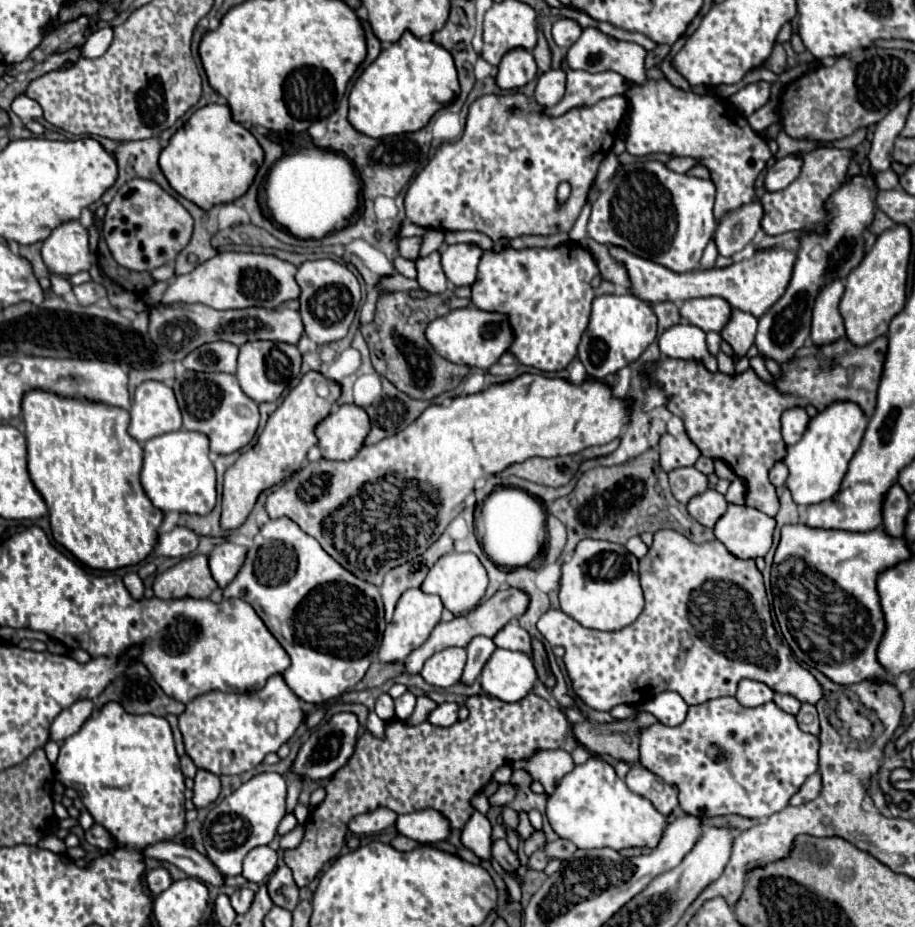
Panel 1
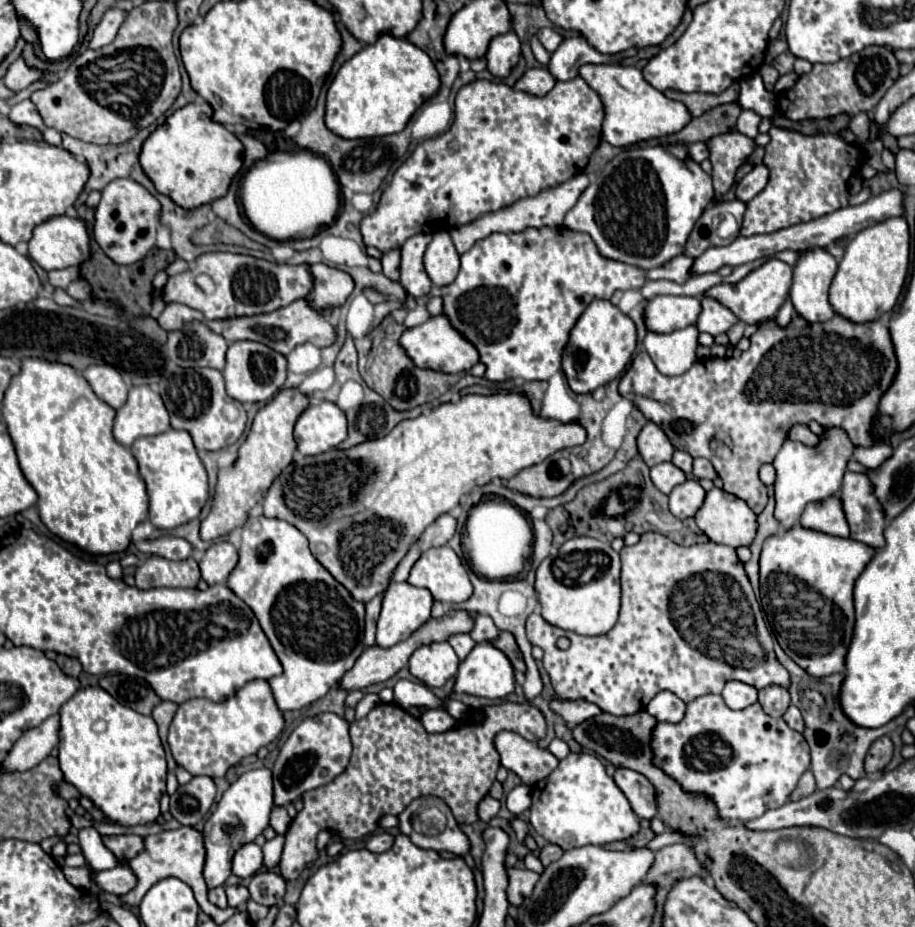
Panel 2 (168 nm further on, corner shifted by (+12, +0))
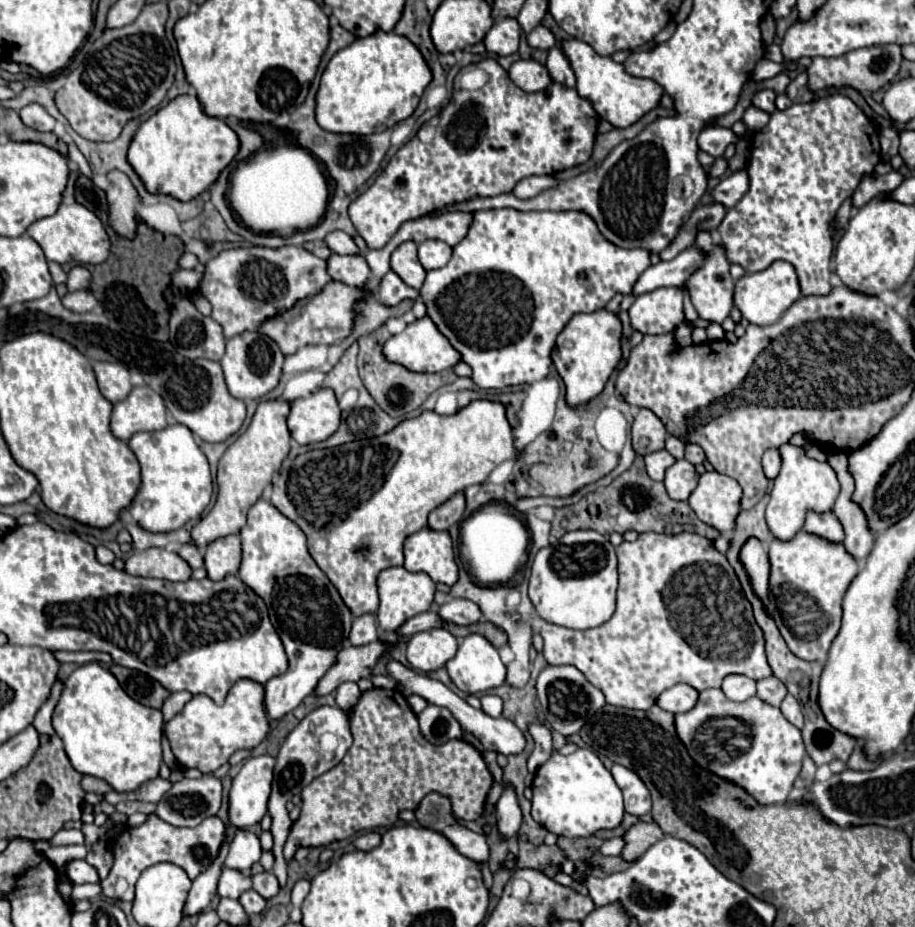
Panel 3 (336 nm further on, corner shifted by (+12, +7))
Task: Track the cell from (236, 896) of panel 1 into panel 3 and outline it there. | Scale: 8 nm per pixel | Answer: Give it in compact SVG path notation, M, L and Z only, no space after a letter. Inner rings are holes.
M223 869L219 883L217 883L217 893L219 897L229 897L229 899L239 899L241 893L251 889L251 877L235 871L235 869Z

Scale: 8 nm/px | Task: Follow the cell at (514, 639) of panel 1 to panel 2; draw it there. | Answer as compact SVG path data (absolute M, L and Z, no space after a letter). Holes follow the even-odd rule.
M475 614L475 626L469 632L469 636L475 642L493 642L499 638L499 628L495 626L495 622L491 622L489 616L479 616Z

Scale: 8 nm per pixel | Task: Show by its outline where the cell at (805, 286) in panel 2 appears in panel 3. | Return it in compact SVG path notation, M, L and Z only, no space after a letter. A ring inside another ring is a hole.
M837 93L811 103L795 103L785 111L775 111L769 123L751 139L751 159L747 165L749 189L735 207L727 209L727 215L717 227L729 261L749 273L763 271L779 259L789 261L797 271L801 295L827 295L831 291L831 223L841 203L855 193L861 179L871 175L879 161L881 147L877 127L845 95Z

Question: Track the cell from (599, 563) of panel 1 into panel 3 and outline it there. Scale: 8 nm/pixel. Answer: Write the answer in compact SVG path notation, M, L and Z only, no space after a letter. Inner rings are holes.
M569 531L555 545L535 555L529 577L529 599L537 615L553 625L591 629L615 613L617 557L615 547L597 531Z

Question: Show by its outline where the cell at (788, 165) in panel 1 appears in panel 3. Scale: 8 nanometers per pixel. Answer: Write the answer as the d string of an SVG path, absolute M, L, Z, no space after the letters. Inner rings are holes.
M747 171L731 173L729 177L721 179L721 183L713 189L713 193L711 193L713 203L719 203L719 205L723 205L725 209L731 209L731 207L745 195L747 187L749 187Z

